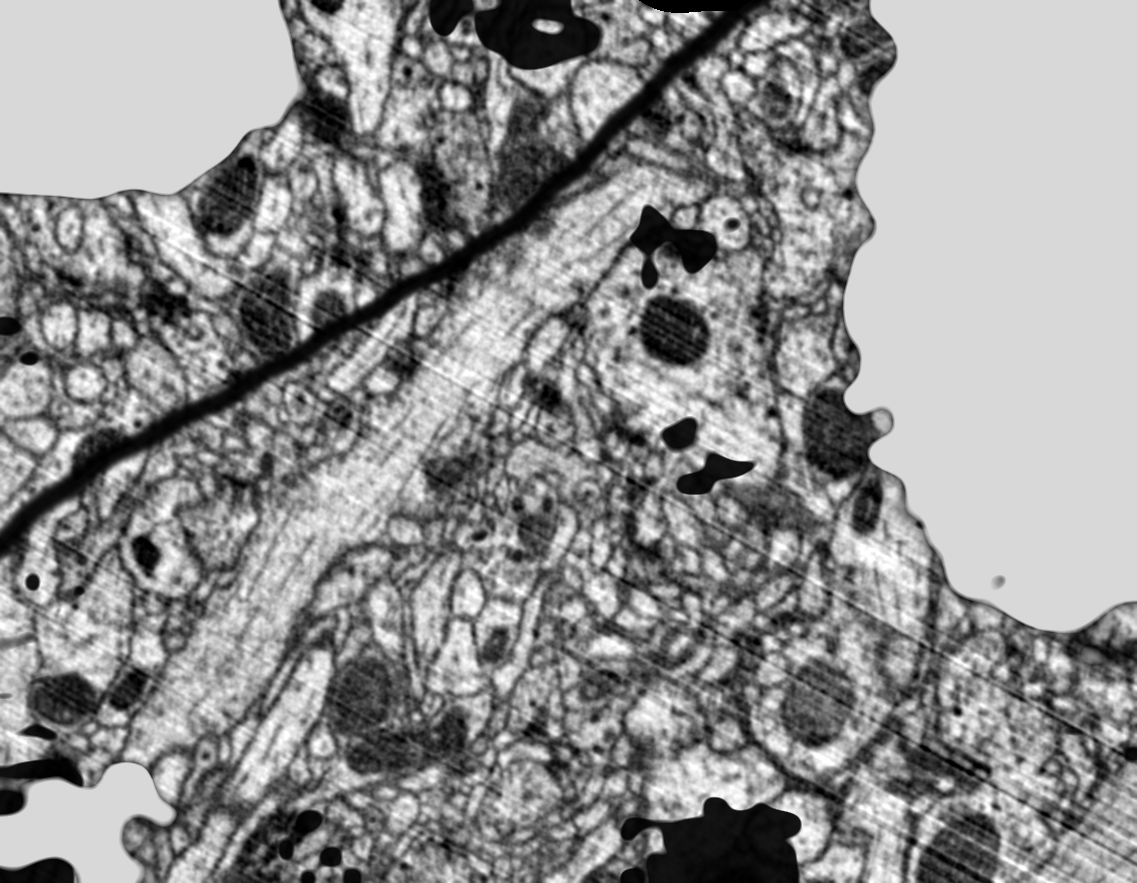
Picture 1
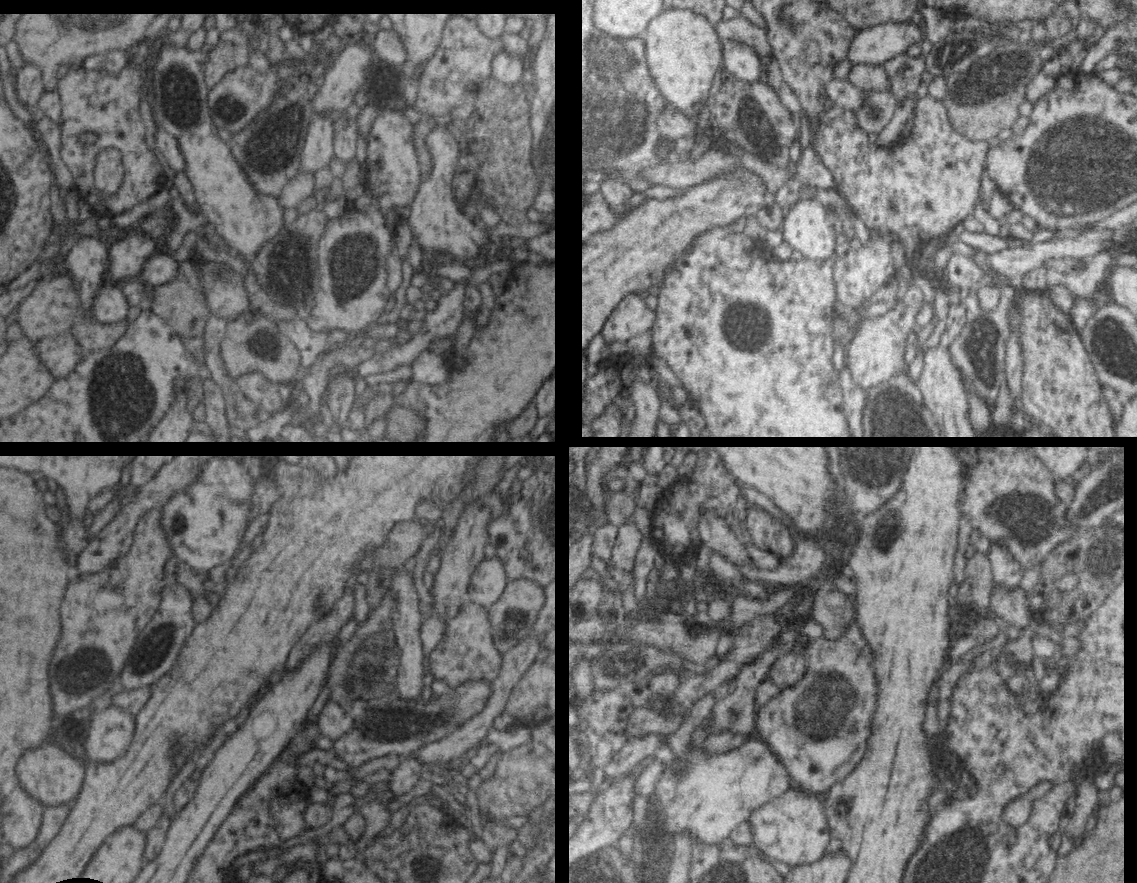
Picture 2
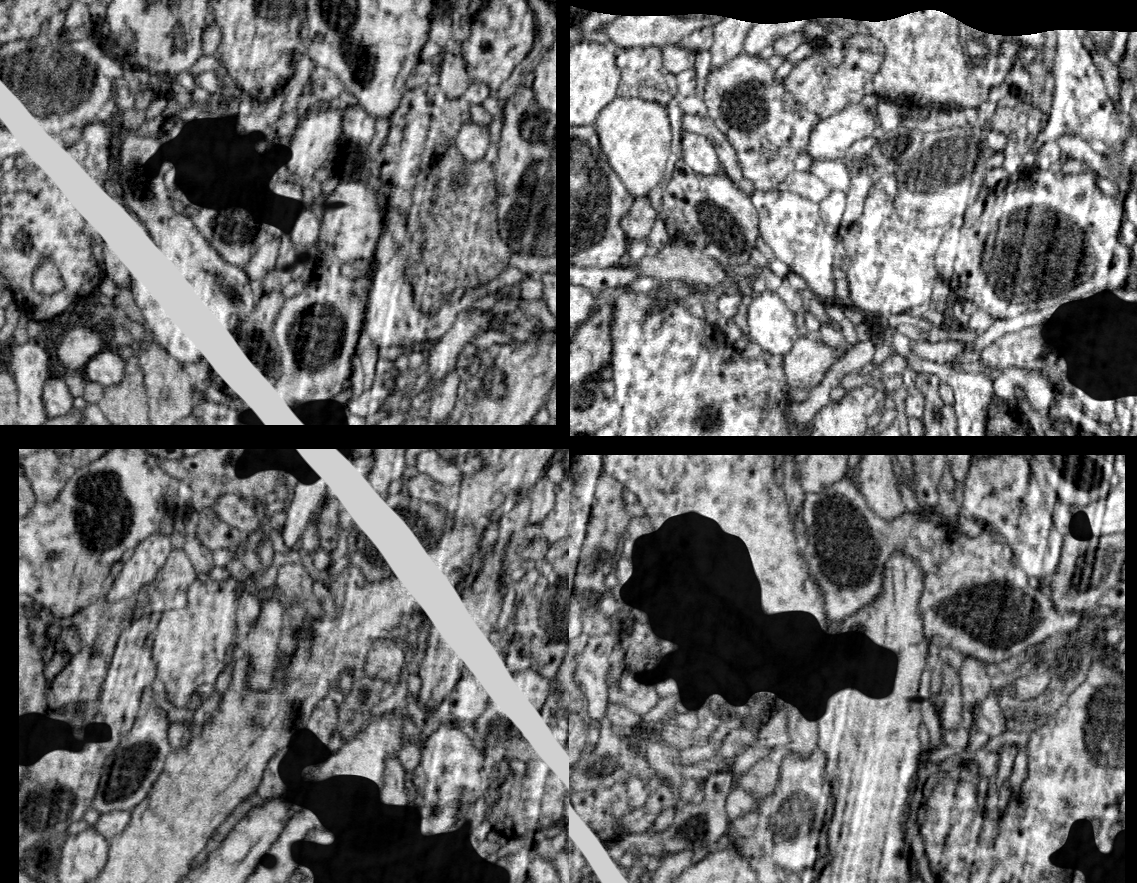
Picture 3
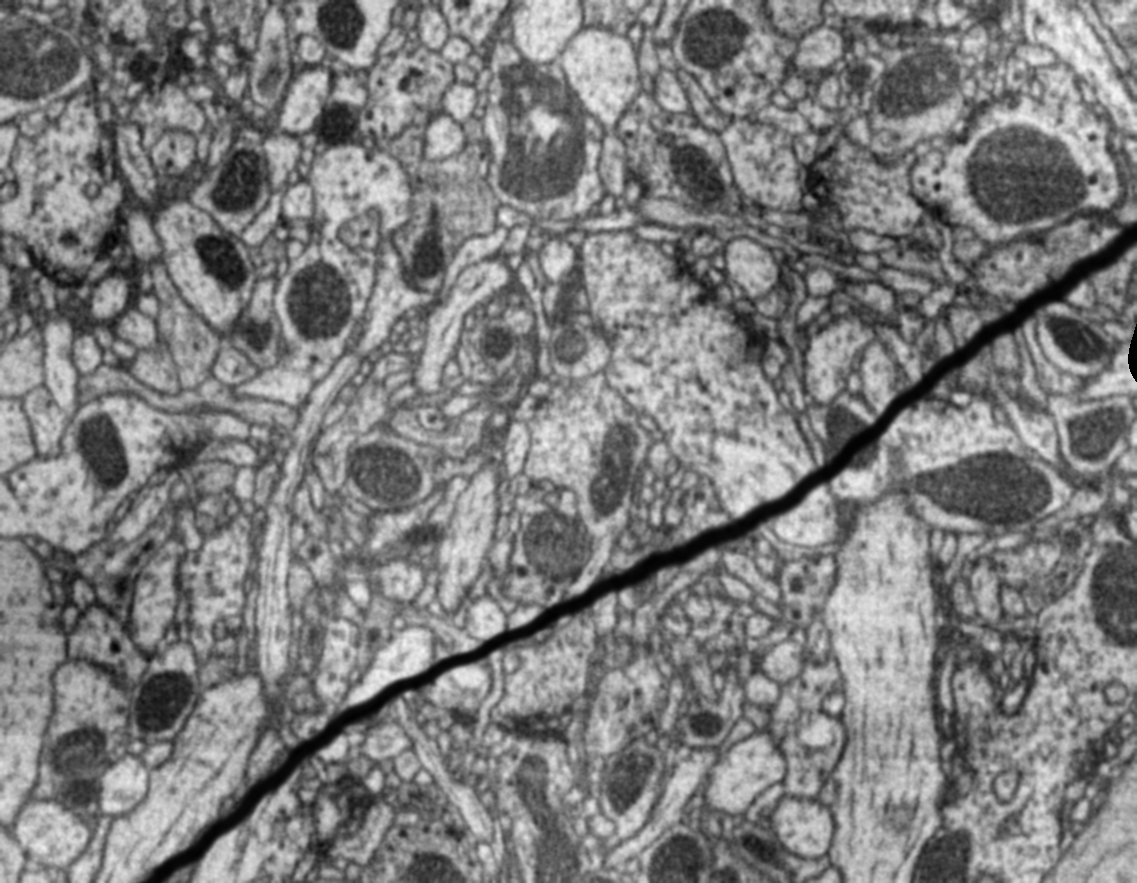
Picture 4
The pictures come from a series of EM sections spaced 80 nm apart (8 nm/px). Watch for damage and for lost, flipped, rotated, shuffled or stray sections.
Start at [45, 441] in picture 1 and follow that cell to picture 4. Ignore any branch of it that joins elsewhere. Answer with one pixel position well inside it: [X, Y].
[46, 419]

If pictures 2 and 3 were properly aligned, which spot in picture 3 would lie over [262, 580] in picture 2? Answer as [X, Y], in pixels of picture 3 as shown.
[237, 702]

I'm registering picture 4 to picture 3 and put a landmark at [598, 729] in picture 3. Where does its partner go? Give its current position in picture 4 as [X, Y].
[608, 620]

